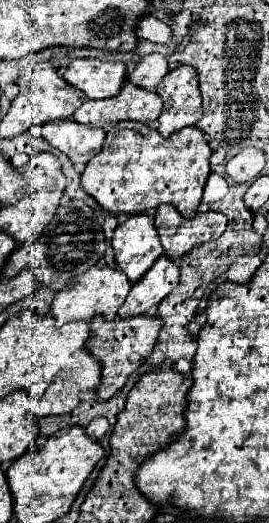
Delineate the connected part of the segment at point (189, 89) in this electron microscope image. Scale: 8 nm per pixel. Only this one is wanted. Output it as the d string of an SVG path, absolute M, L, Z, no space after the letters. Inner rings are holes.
M187 65L173 69L157 85L157 93L163 99L163 113L159 115L159 133L163 137L183 127L195 127L203 117L195 69Z

